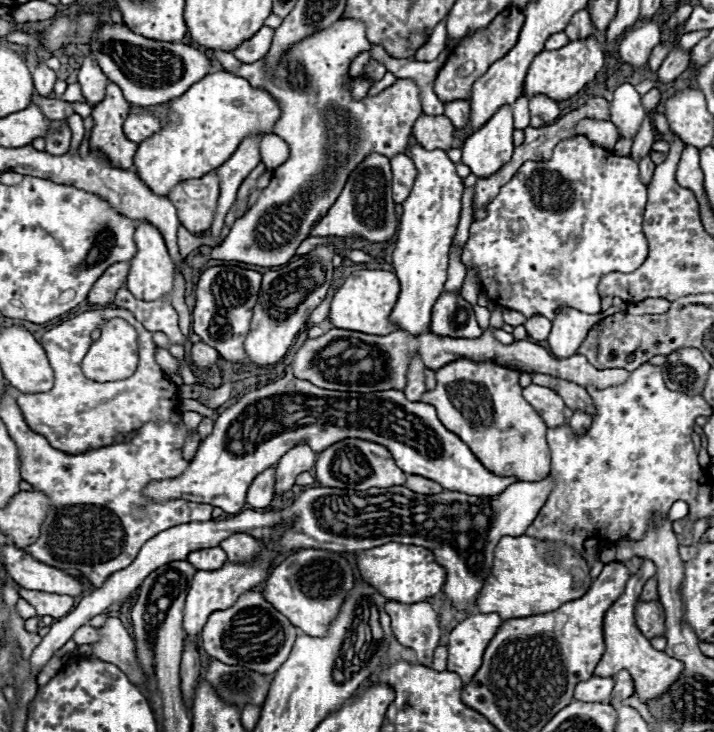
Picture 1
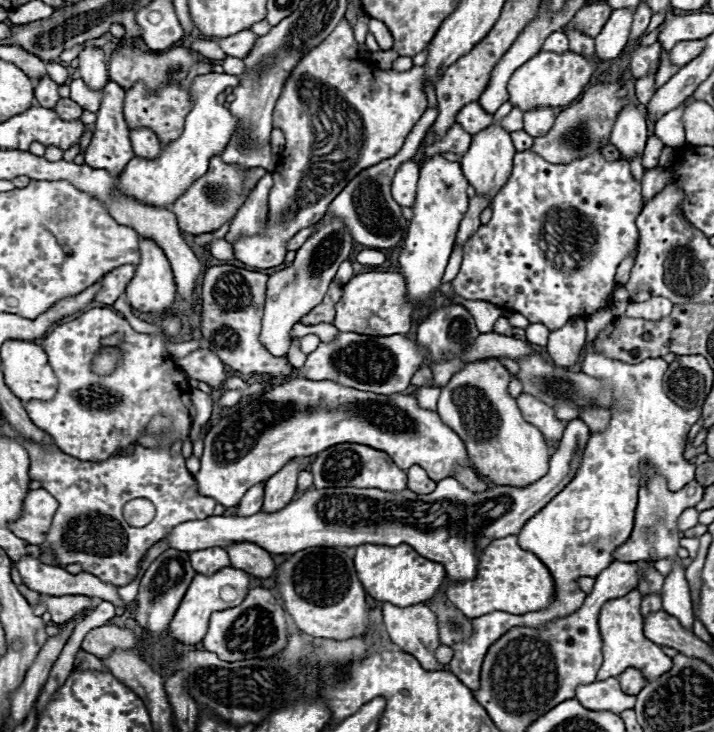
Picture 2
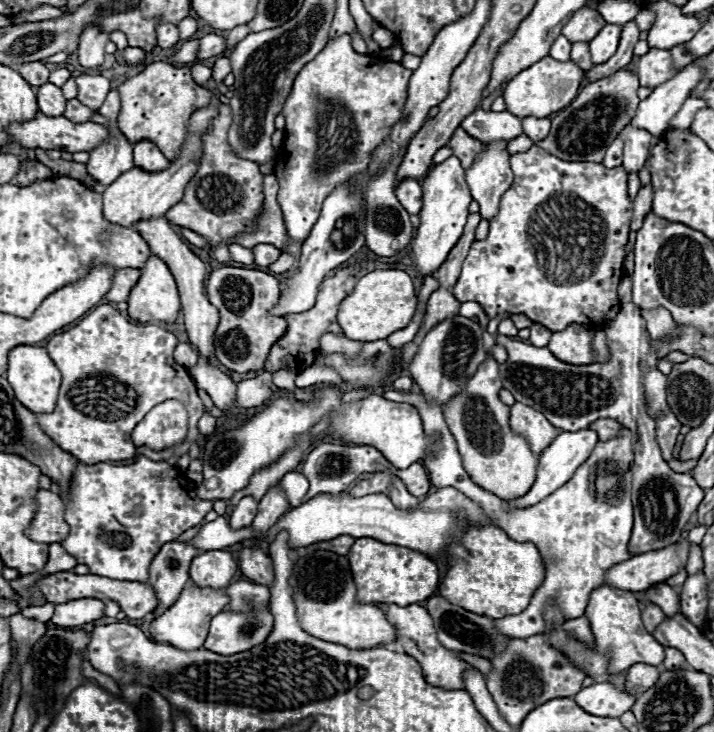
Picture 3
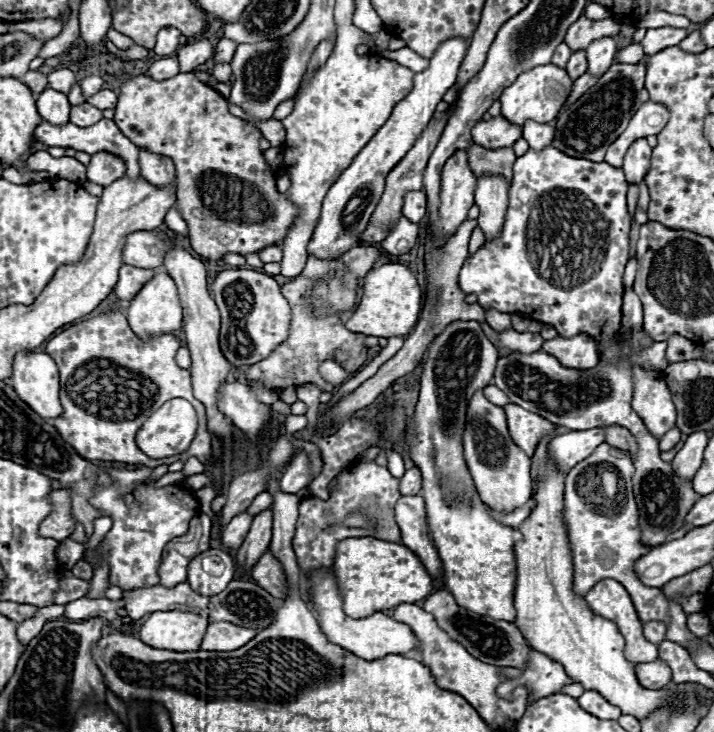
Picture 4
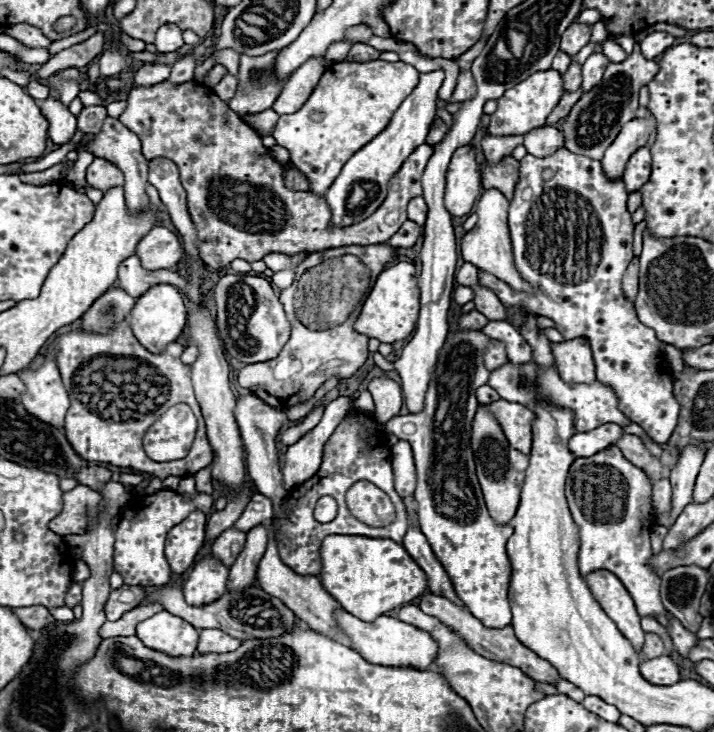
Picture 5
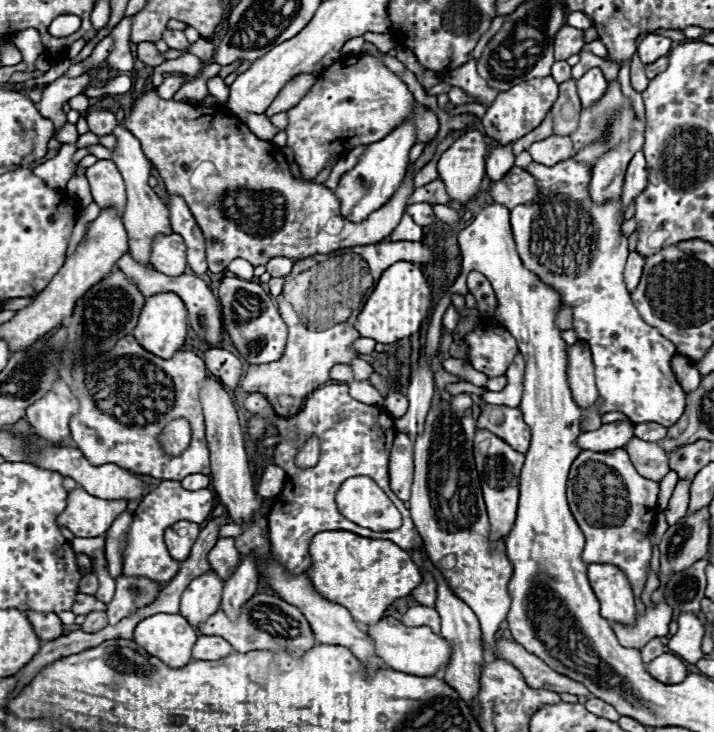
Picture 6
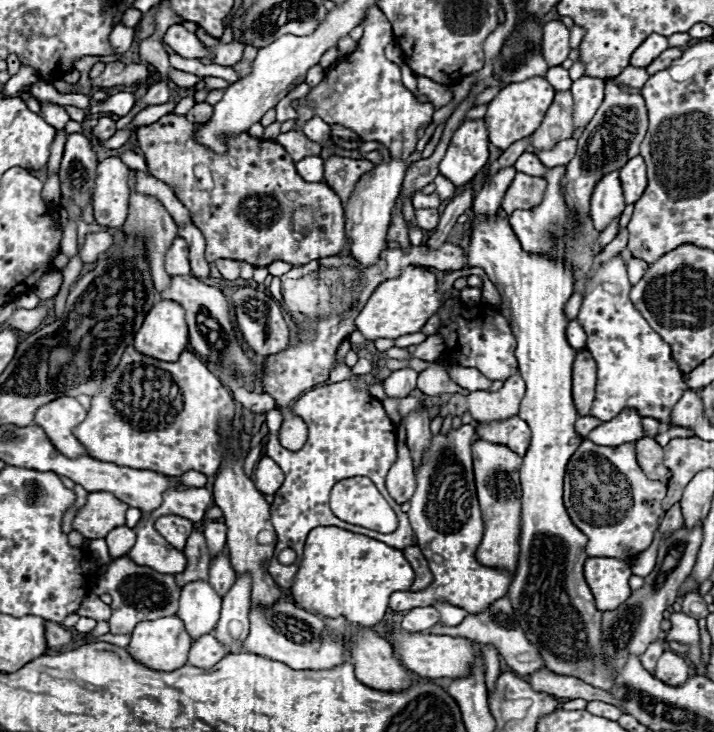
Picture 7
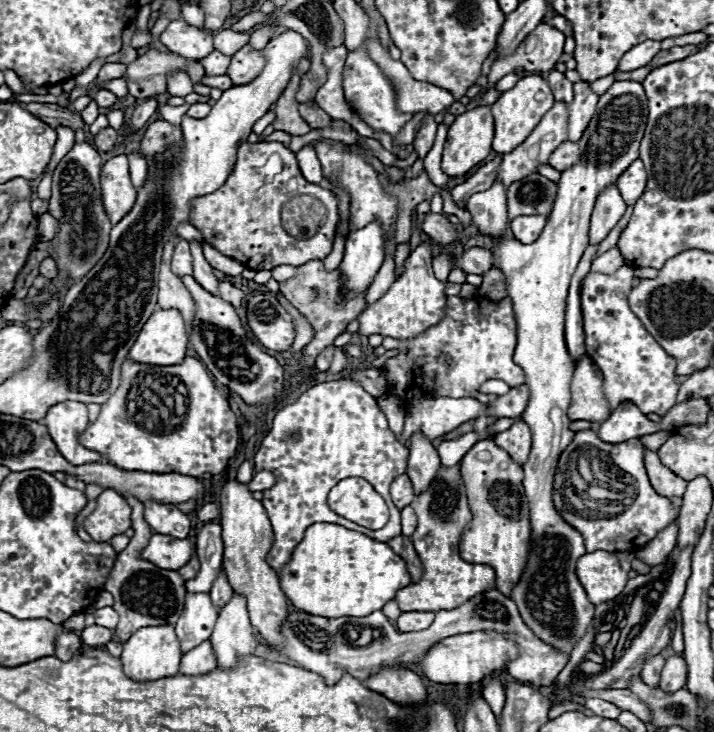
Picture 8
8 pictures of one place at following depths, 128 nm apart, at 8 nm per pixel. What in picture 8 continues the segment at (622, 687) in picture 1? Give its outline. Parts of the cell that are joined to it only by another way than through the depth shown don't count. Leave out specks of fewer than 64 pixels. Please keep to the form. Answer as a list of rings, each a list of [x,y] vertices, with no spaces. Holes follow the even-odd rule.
[[[670,656],[666,658],[666,664],[662,668],[660,676],[660,688],[668,692],[676,692],[686,686],[686,662],[682,656]]]

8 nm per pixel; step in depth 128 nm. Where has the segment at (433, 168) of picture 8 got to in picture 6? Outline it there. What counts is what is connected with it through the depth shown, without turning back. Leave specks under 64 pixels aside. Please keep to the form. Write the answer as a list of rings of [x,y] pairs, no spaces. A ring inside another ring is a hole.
[[[432,180],[430,184],[419,187],[410,196],[410,202],[408,204],[412,204],[412,202],[440,202],[440,204],[448,204],[450,198],[448,198],[448,194],[444,190],[444,184],[440,180],[436,180],[436,182]],[[404,214],[402,222],[396,226],[396,230],[390,234],[390,238],[396,242],[396,240],[406,240],[406,242],[420,242],[422,240],[422,228],[416,226],[412,222],[412,218],[408,218],[408,214]]]

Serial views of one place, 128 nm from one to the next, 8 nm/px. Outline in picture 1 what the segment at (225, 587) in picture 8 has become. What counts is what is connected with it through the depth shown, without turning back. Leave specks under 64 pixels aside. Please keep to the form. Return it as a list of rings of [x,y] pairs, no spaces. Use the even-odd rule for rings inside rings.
[[[270,466],[254,478],[252,486],[248,488],[248,498],[246,498],[248,506],[252,506],[254,510],[270,506],[274,498],[274,476],[276,476],[276,466]]]

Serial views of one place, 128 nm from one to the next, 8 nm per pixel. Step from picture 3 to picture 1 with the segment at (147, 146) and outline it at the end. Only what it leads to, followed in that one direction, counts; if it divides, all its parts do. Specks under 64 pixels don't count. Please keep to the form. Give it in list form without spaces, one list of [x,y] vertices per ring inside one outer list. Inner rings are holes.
[[[138,112],[138,114],[128,114],[126,122],[124,122],[124,134],[140,144],[144,138],[150,138],[152,134],[156,134],[156,130],[160,130],[160,120],[152,114],[152,112]]]

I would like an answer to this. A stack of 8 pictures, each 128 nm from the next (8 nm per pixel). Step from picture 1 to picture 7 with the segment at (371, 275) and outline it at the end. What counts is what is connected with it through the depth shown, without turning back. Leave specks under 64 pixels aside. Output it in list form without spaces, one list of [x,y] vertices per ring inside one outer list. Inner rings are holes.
[[[406,266],[400,270],[398,278],[388,278],[374,290],[364,310],[356,318],[356,328],[366,340],[396,340],[404,334],[420,332],[428,318],[438,312],[438,308],[440,294],[436,290],[436,276],[426,266]]]

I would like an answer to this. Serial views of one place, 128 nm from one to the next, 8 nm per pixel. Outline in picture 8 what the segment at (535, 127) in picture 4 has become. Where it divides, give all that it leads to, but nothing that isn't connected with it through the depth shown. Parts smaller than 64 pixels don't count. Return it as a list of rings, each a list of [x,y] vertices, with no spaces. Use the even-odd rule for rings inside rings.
[[[566,140],[566,142],[562,142],[562,144],[550,154],[548,164],[550,164],[552,168],[564,172],[568,166],[572,166],[572,162],[576,162],[578,156],[580,156],[580,154],[578,154],[578,146],[576,146],[576,142]]]

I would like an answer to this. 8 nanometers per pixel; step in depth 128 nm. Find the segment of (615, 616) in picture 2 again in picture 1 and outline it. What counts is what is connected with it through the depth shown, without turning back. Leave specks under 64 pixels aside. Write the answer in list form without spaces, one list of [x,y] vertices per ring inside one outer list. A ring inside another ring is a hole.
[[[644,558],[642,562],[640,571],[630,576],[624,594],[608,608],[608,612],[604,616],[604,644],[606,644],[606,650],[600,658],[594,674],[600,674],[600,678],[608,678],[608,676],[618,674],[620,670],[628,670],[632,680],[634,680],[634,694],[640,698],[642,704],[648,704],[648,702],[660,698],[662,694],[666,694],[670,690],[670,686],[684,672],[684,664],[680,660],[674,660],[674,658],[666,656],[664,652],[654,650],[650,646],[648,638],[642,636],[642,632],[636,628],[634,604],[638,602],[642,586],[650,577],[655,575],[657,570],[652,560]]]

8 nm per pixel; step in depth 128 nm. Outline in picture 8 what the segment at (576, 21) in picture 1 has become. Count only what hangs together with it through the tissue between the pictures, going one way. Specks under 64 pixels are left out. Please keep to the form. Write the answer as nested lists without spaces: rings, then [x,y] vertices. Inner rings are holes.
[[[554,102],[554,106],[544,114],[540,124],[532,130],[532,134],[520,146],[516,146],[512,152],[504,154],[504,160],[502,160],[500,170],[498,170],[498,180],[504,182],[504,186],[510,186],[512,182],[516,182],[516,178],[526,178],[528,174],[534,174],[536,166],[546,164],[552,150],[556,150],[556,146],[560,146],[564,140],[568,140],[566,126],[568,126],[566,102]]]

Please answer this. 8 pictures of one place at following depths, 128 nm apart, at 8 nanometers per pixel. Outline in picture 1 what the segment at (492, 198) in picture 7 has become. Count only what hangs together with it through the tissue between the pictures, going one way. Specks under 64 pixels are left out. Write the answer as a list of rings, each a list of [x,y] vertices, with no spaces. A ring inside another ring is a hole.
[[[520,96],[514,102],[514,128],[524,130],[530,126],[530,110],[528,110],[528,98]],[[454,100],[454,102],[444,102],[444,116],[452,120],[456,128],[464,128],[470,116],[470,104],[468,100]]]

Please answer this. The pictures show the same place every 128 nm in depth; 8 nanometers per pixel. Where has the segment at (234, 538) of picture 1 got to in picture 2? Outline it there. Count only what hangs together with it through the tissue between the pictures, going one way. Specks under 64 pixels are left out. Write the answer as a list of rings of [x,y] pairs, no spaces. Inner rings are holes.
[[[234,542],[234,544],[228,544],[226,550],[230,554],[230,564],[234,568],[240,568],[256,578],[268,578],[276,568],[272,562],[272,556],[258,544]]]

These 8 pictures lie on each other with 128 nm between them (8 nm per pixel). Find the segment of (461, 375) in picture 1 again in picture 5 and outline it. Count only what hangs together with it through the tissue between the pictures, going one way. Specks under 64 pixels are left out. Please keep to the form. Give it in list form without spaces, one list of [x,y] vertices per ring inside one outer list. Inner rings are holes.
[[[484,404],[478,406],[472,422],[472,452],[474,452],[476,472],[490,516],[500,524],[508,524],[514,518],[520,504],[520,492],[524,484],[524,472],[528,468],[528,456],[512,448],[512,460],[510,460],[510,444],[502,432],[502,426]]]

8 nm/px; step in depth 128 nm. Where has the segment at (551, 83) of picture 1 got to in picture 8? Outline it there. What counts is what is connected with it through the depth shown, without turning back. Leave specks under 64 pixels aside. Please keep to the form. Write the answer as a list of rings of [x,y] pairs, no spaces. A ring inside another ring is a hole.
[[[532,74],[532,76],[520,78],[516,82],[516,86],[510,88],[508,92],[500,94],[500,98],[490,108],[492,116],[494,116],[494,126],[496,126],[492,150],[498,154],[512,152],[520,142],[524,142],[524,138],[528,138],[528,134],[534,130],[534,126],[540,122],[540,118],[552,108],[552,104],[554,104],[552,90],[542,76]]]

